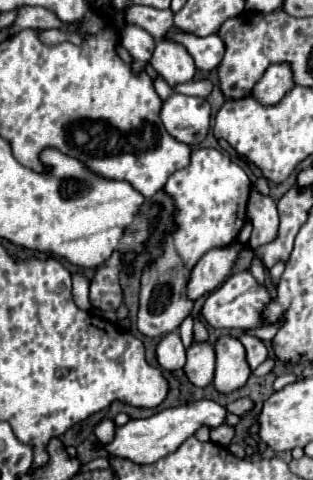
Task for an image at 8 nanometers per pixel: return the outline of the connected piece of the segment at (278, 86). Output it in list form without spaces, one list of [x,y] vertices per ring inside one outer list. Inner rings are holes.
[[[272,65],[262,75],[262,81],[258,81],[252,95],[262,103],[272,105],[272,103],[278,103],[284,97],[284,93],[290,91],[292,87],[294,83],[292,83],[292,73],[288,65]]]

